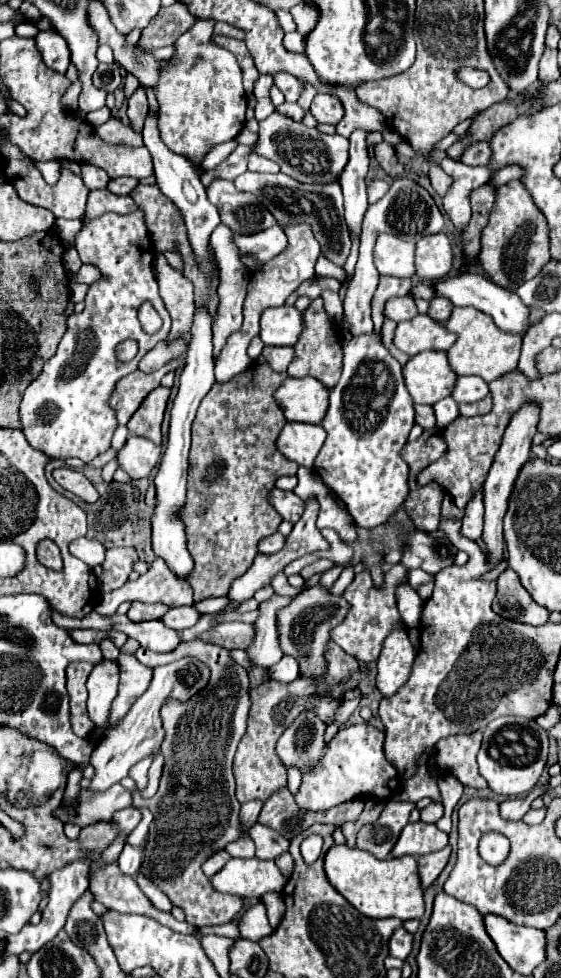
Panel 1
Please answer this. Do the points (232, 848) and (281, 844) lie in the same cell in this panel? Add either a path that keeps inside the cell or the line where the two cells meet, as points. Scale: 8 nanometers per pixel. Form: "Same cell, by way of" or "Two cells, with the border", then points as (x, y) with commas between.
Two cells, with the border (247, 831), (249, 835), (252, 837), (252, 840), (255, 844), (255, 857)

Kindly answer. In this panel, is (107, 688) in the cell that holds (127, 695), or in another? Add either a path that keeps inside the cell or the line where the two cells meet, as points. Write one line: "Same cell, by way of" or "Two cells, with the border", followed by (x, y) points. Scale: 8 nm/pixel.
Two cells, with the border (97, 737), (101, 729), (107, 724), (112, 702), (118, 695), (119, 666), (117, 661)

